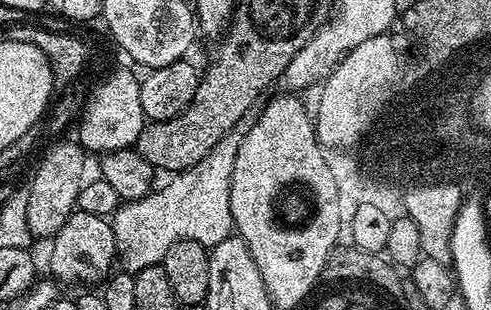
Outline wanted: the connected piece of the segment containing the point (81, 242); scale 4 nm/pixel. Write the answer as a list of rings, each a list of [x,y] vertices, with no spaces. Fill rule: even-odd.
[[[82,211],[73,212],[67,219],[67,223],[63,223],[63,227],[51,238],[49,249],[49,269],[54,278],[58,282],[66,281],[69,285],[81,285],[77,287],[93,287],[98,283],[104,282],[110,276],[115,258],[118,256],[117,245],[115,241],[115,231],[112,230],[110,222],[104,216],[99,214],[89,214]]]

